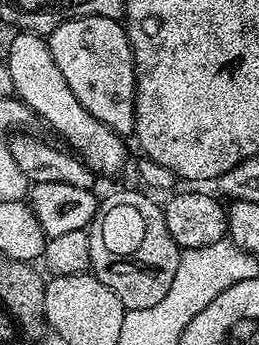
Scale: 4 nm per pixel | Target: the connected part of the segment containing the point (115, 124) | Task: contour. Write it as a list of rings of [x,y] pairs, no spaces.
[[[70,17],[47,37],[47,46],[57,63],[57,71],[65,75],[69,91],[77,95],[77,103],[85,107],[101,123],[110,125],[114,133],[131,135],[135,132],[135,60],[127,30],[119,21],[108,17]]]

